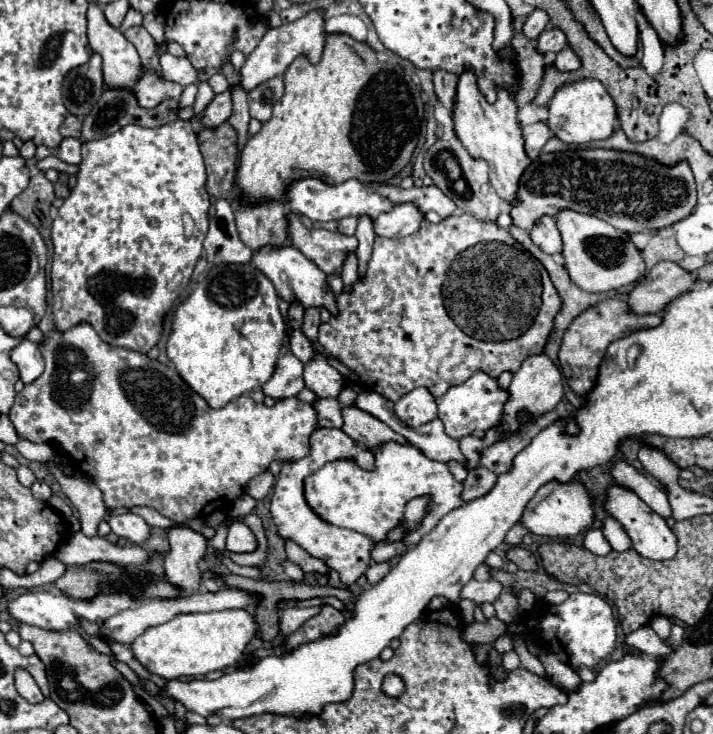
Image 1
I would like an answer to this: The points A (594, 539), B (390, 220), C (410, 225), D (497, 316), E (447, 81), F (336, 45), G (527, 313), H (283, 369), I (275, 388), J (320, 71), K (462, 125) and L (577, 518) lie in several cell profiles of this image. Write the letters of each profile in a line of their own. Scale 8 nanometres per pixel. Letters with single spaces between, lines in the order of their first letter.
A
B C
D G
E
F J
H I
K
L

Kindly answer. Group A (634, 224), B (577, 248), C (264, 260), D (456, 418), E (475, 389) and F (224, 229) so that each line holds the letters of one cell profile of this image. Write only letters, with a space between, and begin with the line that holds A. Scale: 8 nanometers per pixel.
A
B
C
D E
F

